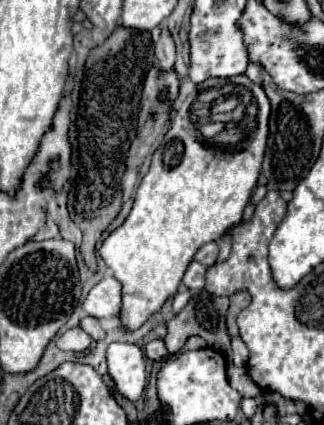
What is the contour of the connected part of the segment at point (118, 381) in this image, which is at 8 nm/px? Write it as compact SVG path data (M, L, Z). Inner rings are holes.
M113 342L107 348L109 374L125 398L137 402L143 396L147 384L147 356L137 344Z

